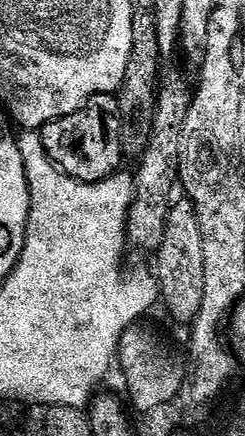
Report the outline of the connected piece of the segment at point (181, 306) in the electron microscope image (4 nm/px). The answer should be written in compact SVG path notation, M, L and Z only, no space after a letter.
M191 202L173 203L166 217L166 230L162 242L156 247L154 275L160 286L162 308L169 312L178 323L191 325L202 306L202 286L204 285L204 247L202 232L198 226L196 208Z

